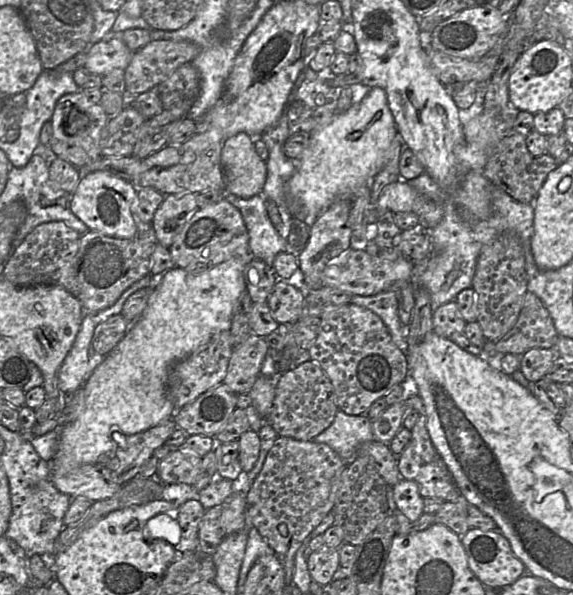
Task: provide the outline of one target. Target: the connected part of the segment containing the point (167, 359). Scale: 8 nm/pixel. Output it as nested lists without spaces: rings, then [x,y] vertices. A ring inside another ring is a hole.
[[[248,252],[218,265],[175,266],[163,273],[142,315],[130,325],[120,342],[102,358],[84,382],[84,410],[61,429],[58,452],[51,460],[52,482],[54,477],[61,477],[81,464],[97,464],[101,454],[116,450],[113,431],[133,435],[174,418],[176,408],[166,389],[170,367],[205,345],[216,333],[230,329],[236,303],[246,289],[244,268],[254,258],[253,253]]]

